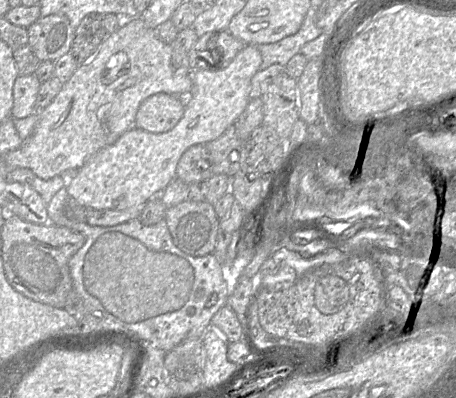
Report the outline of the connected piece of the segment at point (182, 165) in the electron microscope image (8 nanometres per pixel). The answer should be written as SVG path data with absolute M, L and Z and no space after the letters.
M205 144L189 147L181 156L176 167L176 178L186 184L207 181L213 176L210 154Z

